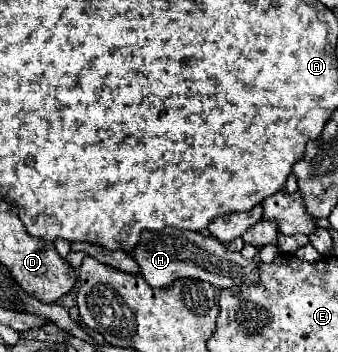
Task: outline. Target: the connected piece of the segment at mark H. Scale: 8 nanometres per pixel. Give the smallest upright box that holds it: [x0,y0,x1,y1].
[128,228,258,288]

